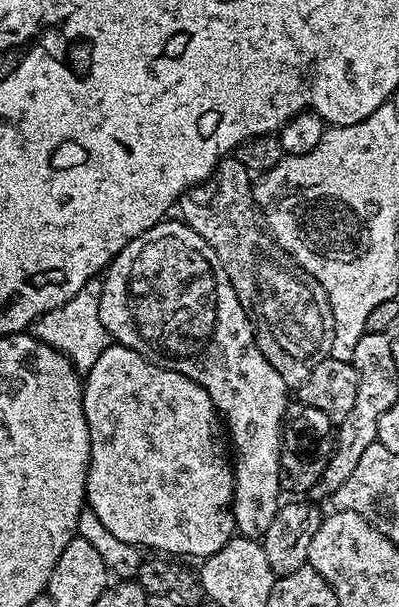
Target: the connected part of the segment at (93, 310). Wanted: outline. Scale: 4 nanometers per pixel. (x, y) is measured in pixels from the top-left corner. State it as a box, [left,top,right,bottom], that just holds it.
[32,279,112,374]

